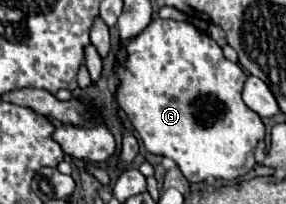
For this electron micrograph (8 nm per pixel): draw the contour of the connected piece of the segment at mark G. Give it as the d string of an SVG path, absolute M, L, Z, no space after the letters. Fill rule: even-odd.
M153 19L139 35L121 45L127 55L115 63L115 75L119 79L115 99L141 135L149 153L171 157L191 183L205 181L207 177L237 179L253 169L253 153L259 139L265 137L265 125L241 99L247 75L237 63L223 57L221 47L207 33L197 31L195 25L187 21ZM207 107L213 107L209 115L205 113Z

